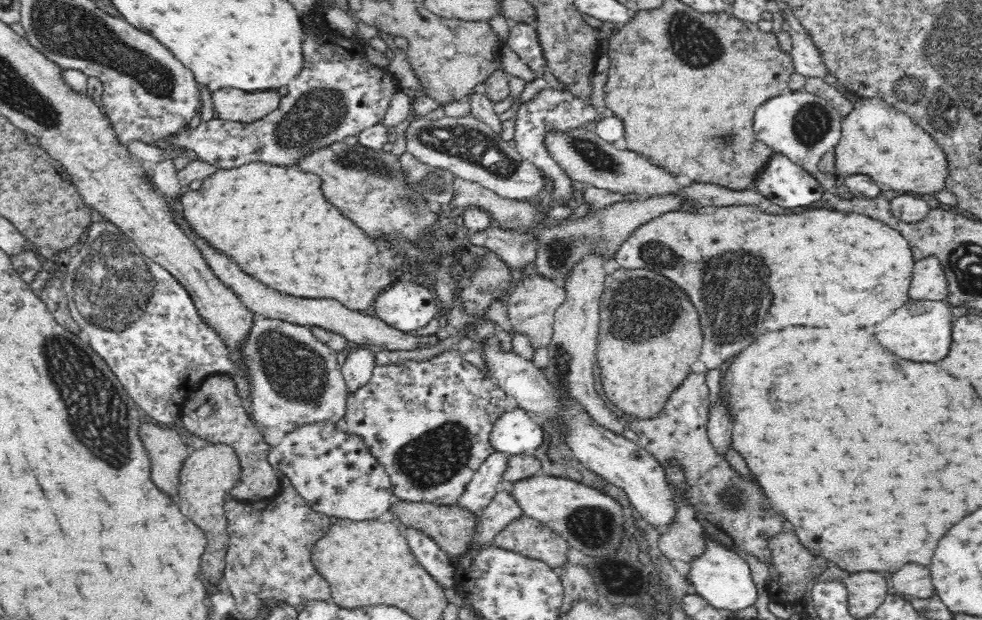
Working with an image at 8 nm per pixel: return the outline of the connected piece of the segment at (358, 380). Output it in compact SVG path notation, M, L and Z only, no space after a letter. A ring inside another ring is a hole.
M358 348L347 356L347 361L341 366L347 397L366 386L375 365L372 352L365 348Z

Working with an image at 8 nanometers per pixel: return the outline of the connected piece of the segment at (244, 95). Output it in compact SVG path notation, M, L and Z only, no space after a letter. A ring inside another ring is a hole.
M218 88L211 94L215 117L226 121L250 123L276 112L281 96L274 91L246 92L238 88Z

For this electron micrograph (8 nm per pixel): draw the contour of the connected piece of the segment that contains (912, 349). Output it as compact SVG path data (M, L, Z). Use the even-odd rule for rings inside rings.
M908 300L902 308L894 310L886 320L878 322L874 328L876 340L900 358L916 362L938 362L946 356L950 348L950 326L953 307L945 300ZM914 308L914 310L912 310Z

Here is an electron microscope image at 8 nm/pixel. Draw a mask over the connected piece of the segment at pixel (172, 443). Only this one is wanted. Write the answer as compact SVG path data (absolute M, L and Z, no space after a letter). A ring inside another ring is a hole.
M142 423L140 432L142 432L142 442L144 442L146 450L148 450L148 456L152 460L152 472L150 472L152 482L164 494L179 496L179 469L190 448L182 442L180 435L176 431L158 426L157 423Z

